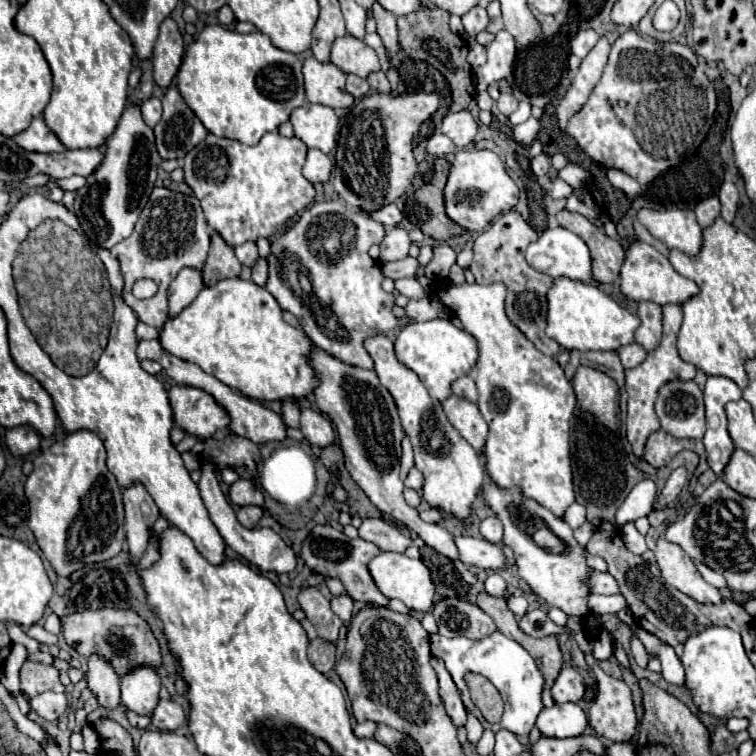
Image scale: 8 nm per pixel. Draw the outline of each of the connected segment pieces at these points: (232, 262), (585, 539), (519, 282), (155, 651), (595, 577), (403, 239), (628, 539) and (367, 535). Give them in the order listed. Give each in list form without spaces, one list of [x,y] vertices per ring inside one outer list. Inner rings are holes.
[[[219,234],[211,236],[211,250],[209,258],[203,266],[203,282],[207,286],[213,286],[221,278],[235,278],[241,272],[241,262],[233,254],[233,248],[225,244],[225,240]]]
[[[586,521],[578,529],[574,530],[574,537],[585,548],[595,530],[596,528],[590,522]]]
[[[507,212],[501,214],[489,230],[479,234],[479,238],[473,244],[475,258],[471,262],[471,272],[475,274],[477,284],[493,284],[503,282],[507,286],[507,300],[505,300],[505,310],[509,320],[547,356],[557,356],[559,344],[551,340],[545,334],[547,326],[547,300],[545,294],[553,282],[551,276],[537,272],[525,262],[525,248],[537,240],[537,232],[521,218],[519,212]]]
[[[103,608],[103,610],[85,610],[79,614],[71,614],[61,618],[63,622],[63,636],[65,642],[75,648],[81,656],[91,656],[93,652],[105,656],[117,670],[119,676],[127,674],[135,666],[149,664],[149,666],[159,666],[161,664],[161,654],[159,654],[159,644],[149,630],[147,622],[139,618],[137,612],[133,610],[119,610],[119,608]]]
[[[593,570],[593,572],[589,574],[587,584],[589,584],[589,592],[595,592],[595,594],[619,594],[617,582],[615,582],[613,576],[607,574],[607,572],[597,572],[597,570]]]
[[[391,228],[387,230],[385,238],[381,240],[381,262],[391,262],[391,260],[403,260],[409,254],[409,234],[403,228]]]
[[[627,522],[623,528],[621,528],[621,538],[625,542],[625,546],[629,548],[629,552],[633,554],[643,554],[647,550],[647,544],[645,544],[645,538],[637,532],[635,524],[633,522]]]
[[[383,518],[363,520],[359,528],[359,536],[367,542],[373,542],[381,550],[389,550],[389,552],[403,552],[411,544],[407,536],[403,536],[391,522],[385,522]]]

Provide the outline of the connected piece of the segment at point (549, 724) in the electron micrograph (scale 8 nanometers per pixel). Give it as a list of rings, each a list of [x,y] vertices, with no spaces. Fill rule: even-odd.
[[[575,702],[553,704],[551,708],[543,708],[537,718],[537,728],[543,736],[549,738],[571,738],[581,736],[587,726],[587,716]]]

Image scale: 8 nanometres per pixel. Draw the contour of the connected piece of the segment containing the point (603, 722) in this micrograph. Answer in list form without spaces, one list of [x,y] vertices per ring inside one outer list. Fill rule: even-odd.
[[[585,654],[585,662],[591,668],[591,672],[595,674],[597,680],[597,698],[593,702],[593,706],[589,708],[589,724],[591,728],[597,732],[597,736],[603,736],[607,740],[613,742],[627,742],[631,740],[631,736],[635,734],[637,728],[637,716],[635,716],[635,708],[633,708],[633,698],[631,698],[631,690],[623,680],[615,680],[611,676],[607,676],[595,662],[595,658],[591,654]]]

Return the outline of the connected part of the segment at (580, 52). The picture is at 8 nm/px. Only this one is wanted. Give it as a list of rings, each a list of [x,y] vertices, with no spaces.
[[[579,30],[577,36],[571,40],[571,52],[579,58],[585,58],[589,54],[589,50],[597,44],[599,34],[595,30]]]

